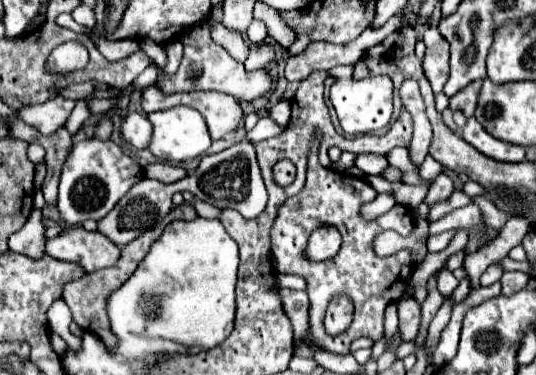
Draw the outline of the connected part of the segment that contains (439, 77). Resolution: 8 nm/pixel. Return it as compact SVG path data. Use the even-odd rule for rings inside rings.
M436 27L424 31L424 43L426 55L422 61L422 69L426 79L430 81L434 95L438 95L448 79L448 43Z

